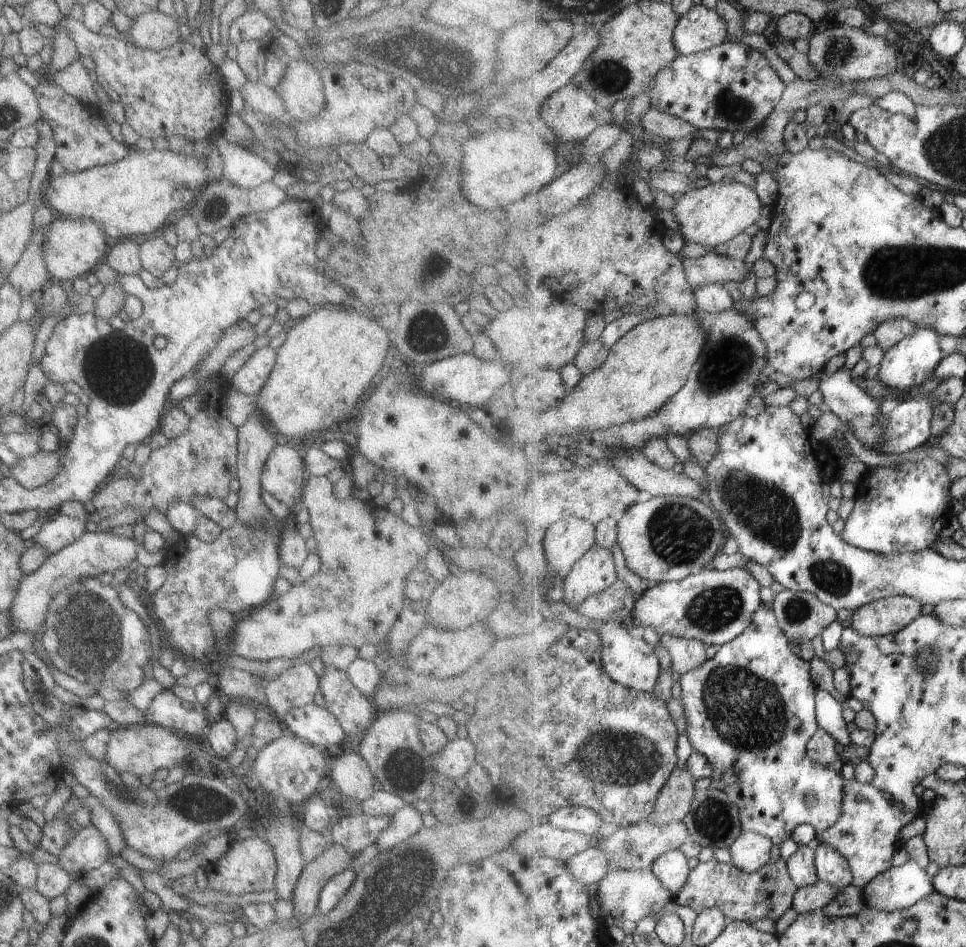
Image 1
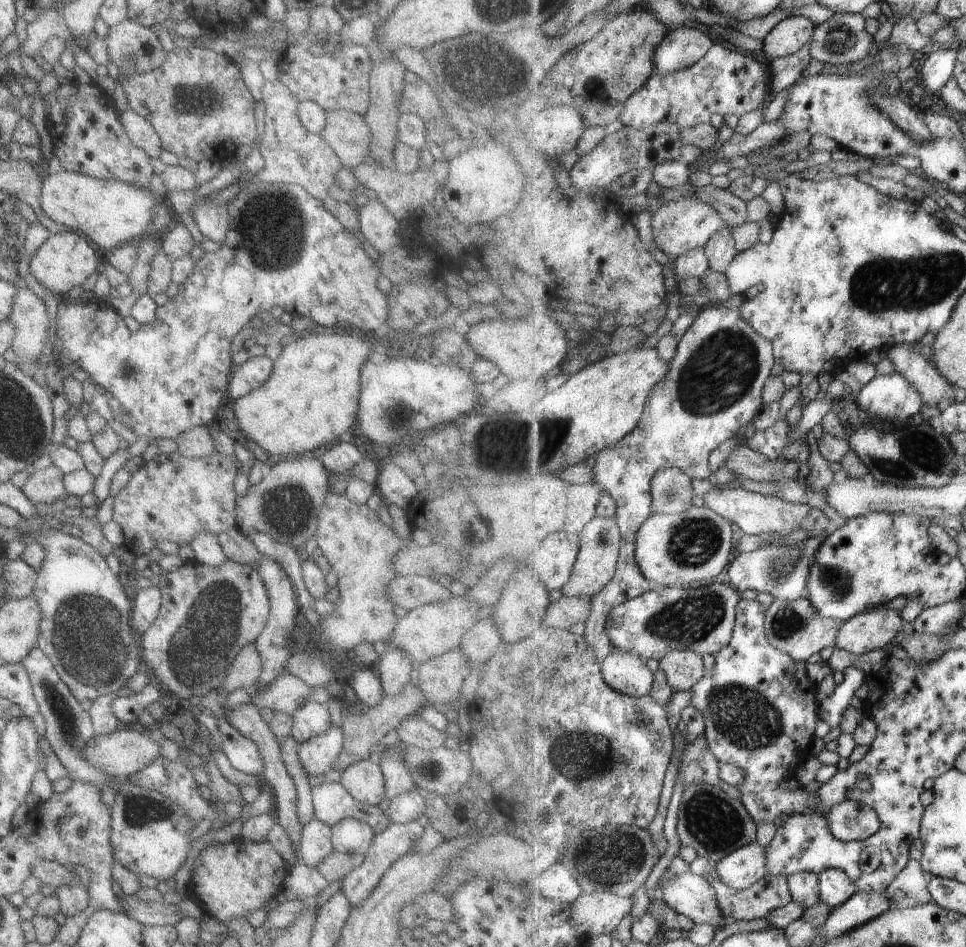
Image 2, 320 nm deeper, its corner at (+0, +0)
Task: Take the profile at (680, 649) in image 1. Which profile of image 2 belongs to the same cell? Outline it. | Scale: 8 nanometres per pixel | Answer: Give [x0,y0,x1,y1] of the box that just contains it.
[660,650,706,692]

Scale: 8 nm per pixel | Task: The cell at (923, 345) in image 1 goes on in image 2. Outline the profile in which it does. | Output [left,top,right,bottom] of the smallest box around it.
[856,372,923,422]

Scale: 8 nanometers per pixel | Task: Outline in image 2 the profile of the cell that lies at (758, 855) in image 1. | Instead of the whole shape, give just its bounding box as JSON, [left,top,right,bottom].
[715,840,768,890]

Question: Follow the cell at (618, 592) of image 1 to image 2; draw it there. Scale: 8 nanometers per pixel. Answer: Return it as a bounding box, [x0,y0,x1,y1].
[546,594,591,629]

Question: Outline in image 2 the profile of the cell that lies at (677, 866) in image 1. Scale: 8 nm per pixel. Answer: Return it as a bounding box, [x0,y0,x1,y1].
[659,872,731,928]

